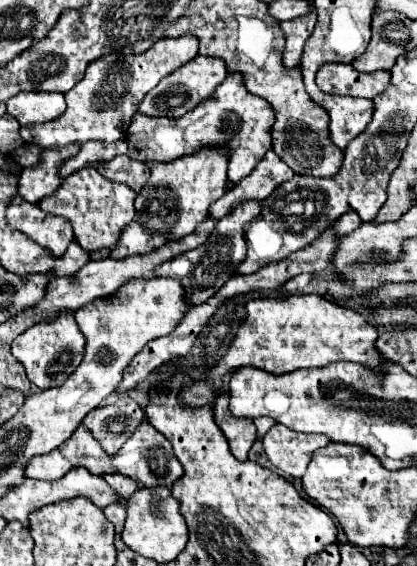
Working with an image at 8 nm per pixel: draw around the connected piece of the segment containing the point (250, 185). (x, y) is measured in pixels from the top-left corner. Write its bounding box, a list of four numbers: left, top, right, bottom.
[210,150,294,218]

